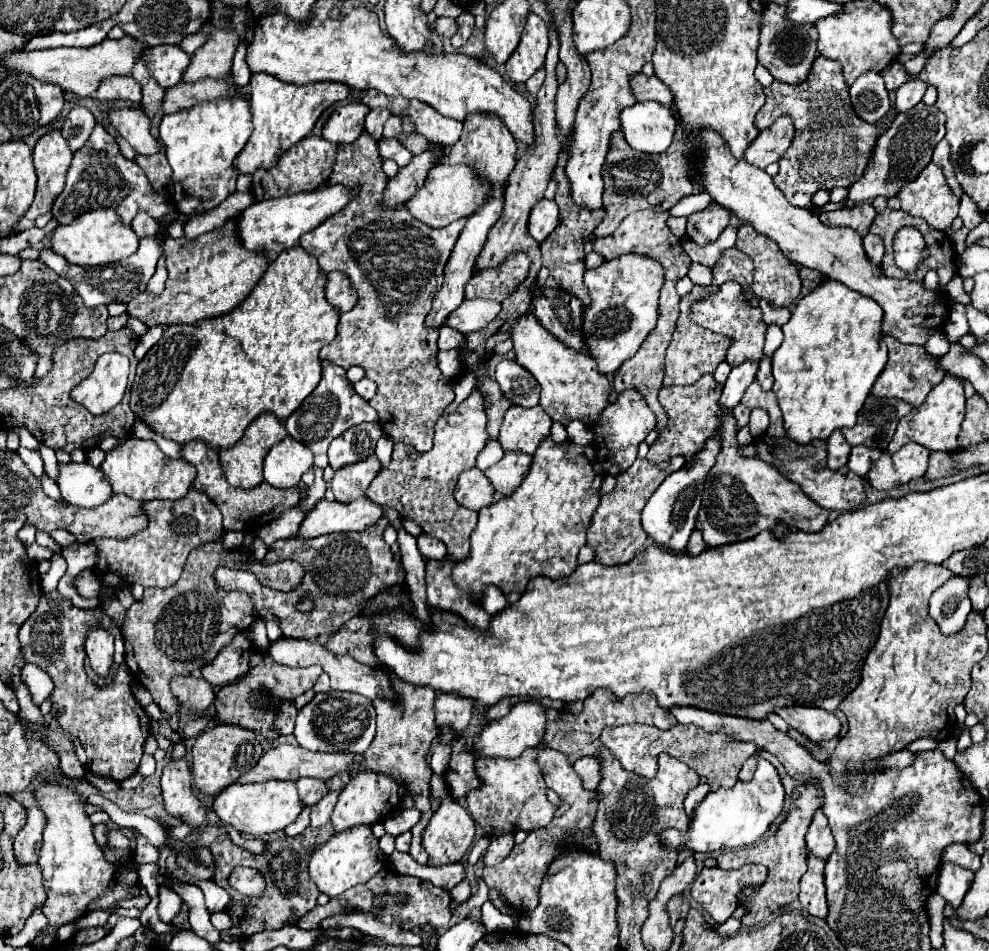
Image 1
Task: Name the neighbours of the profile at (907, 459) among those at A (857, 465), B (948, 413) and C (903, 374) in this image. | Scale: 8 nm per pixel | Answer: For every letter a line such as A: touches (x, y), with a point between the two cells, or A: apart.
A: touches (873, 463)
B: touches (908, 443)
C: apart

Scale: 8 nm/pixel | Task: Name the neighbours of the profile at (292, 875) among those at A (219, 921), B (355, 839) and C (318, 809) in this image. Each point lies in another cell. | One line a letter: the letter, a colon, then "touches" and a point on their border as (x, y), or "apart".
A: touches (231, 917)
B: touches (309, 862)
C: touches (319, 826)

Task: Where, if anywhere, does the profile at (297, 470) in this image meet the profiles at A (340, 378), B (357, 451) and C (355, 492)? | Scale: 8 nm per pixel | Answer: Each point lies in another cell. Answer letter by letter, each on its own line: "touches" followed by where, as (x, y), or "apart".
A: touches (305, 445)
B: apart
C: apart

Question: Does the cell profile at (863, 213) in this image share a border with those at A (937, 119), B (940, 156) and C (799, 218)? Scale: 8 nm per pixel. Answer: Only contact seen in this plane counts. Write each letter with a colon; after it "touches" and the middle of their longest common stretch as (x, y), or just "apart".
A: touches (858, 203)
B: apart
C: touches (840, 226)

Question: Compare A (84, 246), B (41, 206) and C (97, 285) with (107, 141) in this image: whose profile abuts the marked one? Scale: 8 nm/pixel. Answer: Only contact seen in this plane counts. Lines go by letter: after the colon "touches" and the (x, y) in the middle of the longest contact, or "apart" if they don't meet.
A: touches (97, 209)
B: touches (64, 182)
C: touches (164, 214)

